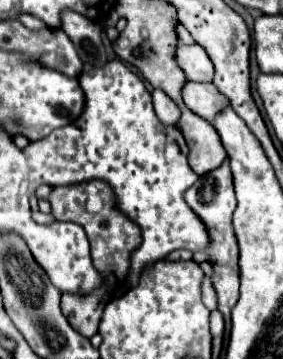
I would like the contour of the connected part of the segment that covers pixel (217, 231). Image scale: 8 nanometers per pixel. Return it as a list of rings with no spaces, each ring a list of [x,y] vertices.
[[[227,157],[217,169],[200,176],[198,181],[186,191],[186,199],[190,207],[208,223],[208,229],[212,231],[212,261],[214,261],[214,289],[218,293],[218,309],[224,315],[226,323],[230,323],[230,311],[238,301],[238,245],[234,237],[232,216],[236,209],[236,195],[234,191],[232,173]]]

